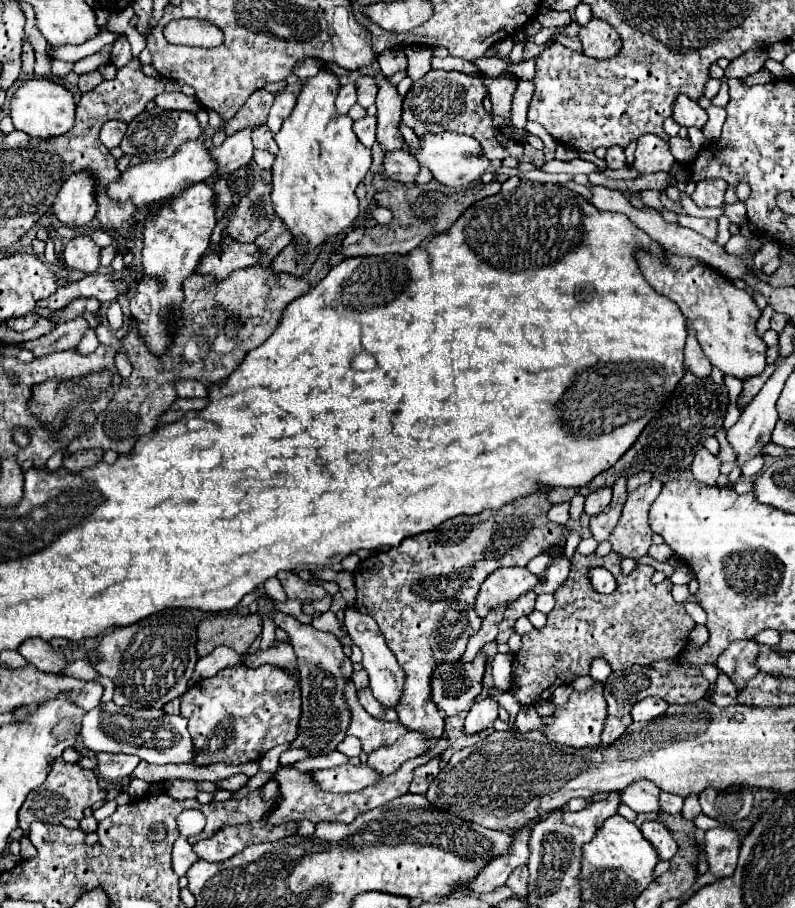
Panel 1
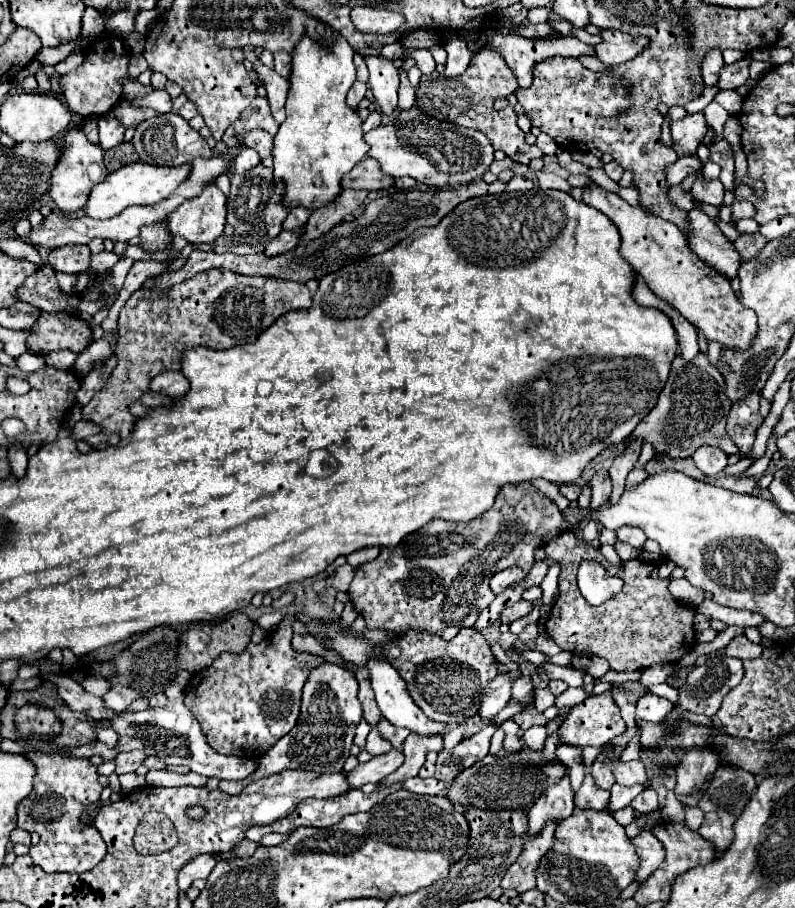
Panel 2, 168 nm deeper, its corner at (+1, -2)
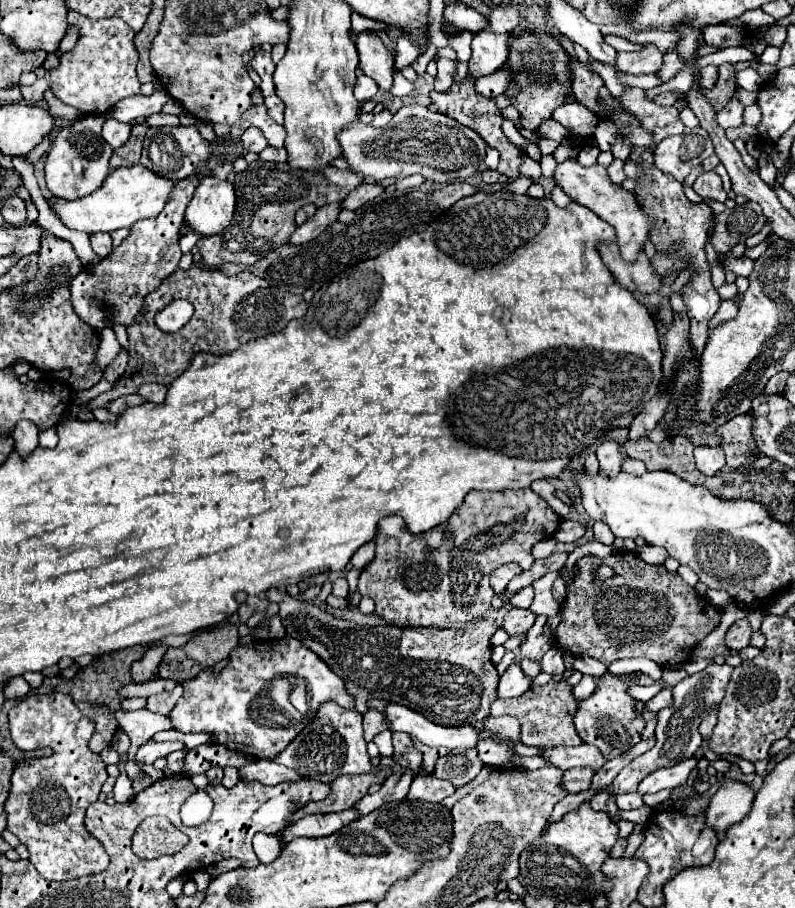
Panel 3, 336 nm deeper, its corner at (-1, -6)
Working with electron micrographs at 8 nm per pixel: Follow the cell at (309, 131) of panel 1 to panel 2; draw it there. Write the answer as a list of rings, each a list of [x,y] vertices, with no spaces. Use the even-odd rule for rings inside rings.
[[[336,33],[332,47],[304,37],[292,55],[290,91],[286,101],[286,121],[274,135],[272,159],[274,177],[282,181],[282,205],[288,209],[306,207],[316,211],[332,203],[342,193],[342,177],[368,157],[368,145],[360,129],[362,121],[346,105],[346,93],[356,81],[352,63],[354,49]]]

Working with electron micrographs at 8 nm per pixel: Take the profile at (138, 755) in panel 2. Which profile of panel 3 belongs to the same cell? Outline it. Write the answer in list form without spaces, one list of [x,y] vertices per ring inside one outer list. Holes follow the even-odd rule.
[[[148,741],[144,743],[138,753],[136,753],[136,761],[138,763],[154,763],[158,757],[166,757],[172,751],[180,751],[184,745],[180,741],[172,741],[172,743],[156,743],[156,741]]]

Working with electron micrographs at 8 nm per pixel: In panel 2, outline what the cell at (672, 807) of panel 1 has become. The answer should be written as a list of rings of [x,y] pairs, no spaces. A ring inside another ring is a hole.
[[[644,789],[630,805],[636,813],[652,813],[660,807],[660,799],[658,799],[658,793],[654,789]]]

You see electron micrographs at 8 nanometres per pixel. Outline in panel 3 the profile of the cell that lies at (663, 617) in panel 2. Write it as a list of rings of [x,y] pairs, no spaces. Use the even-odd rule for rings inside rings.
[[[630,551],[614,553],[604,559],[582,557],[576,565],[578,575],[568,587],[568,603],[562,621],[556,629],[556,639],[560,647],[572,651],[574,655],[590,655],[606,665],[624,657],[646,657],[662,667],[676,669],[690,659],[692,649],[720,623],[722,609],[710,605],[706,599],[700,599],[696,595],[696,589],[686,585],[678,571],[666,571],[662,565],[648,565]],[[602,565],[610,565],[614,569],[614,577],[604,583],[598,583],[594,579],[594,573]]]

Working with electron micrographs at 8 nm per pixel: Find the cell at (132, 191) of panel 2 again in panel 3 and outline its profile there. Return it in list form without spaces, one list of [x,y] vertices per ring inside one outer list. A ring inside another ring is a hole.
[[[142,165],[118,167],[106,177],[106,181],[96,191],[92,191],[84,199],[66,201],[66,199],[52,197],[52,199],[48,199],[48,205],[68,229],[84,231],[88,235],[110,233],[120,227],[132,227],[136,221],[140,221],[144,217],[158,215],[162,211],[162,207],[166,205],[172,185],[174,183],[154,175],[150,169],[146,169]]]

